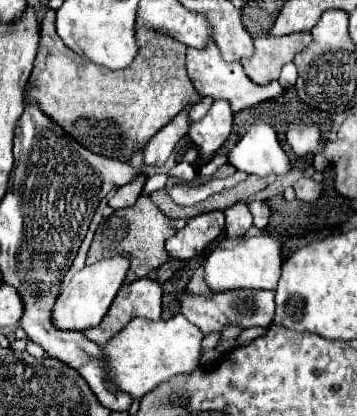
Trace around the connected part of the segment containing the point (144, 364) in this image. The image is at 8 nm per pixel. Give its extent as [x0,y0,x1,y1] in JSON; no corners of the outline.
[103,314,203,398]

